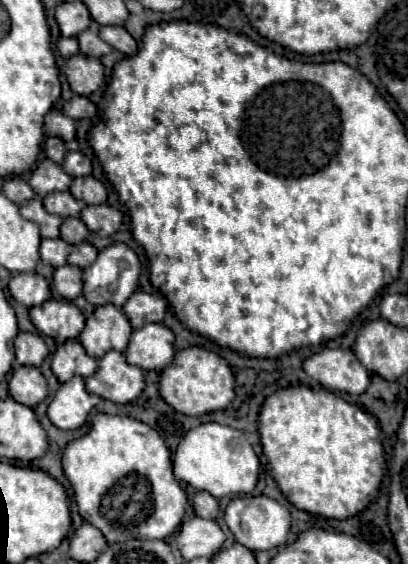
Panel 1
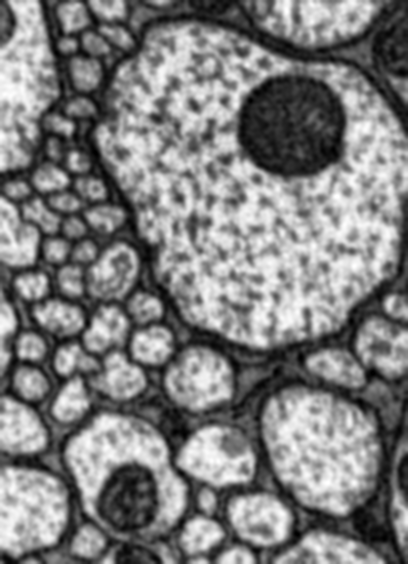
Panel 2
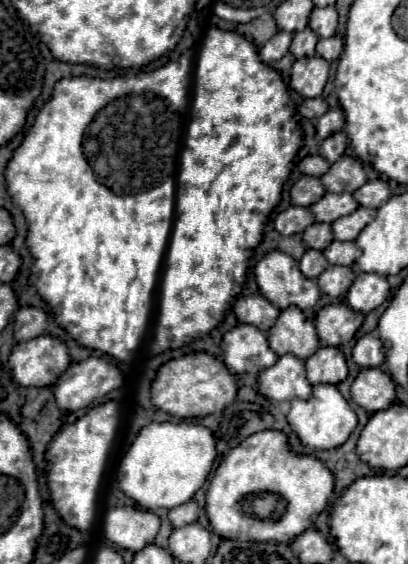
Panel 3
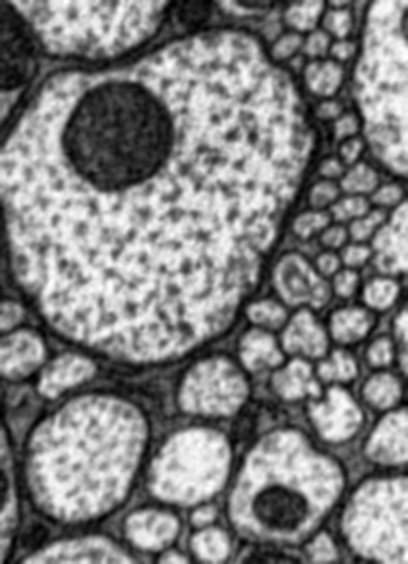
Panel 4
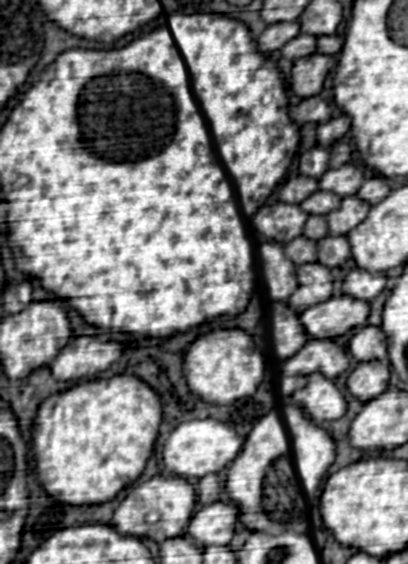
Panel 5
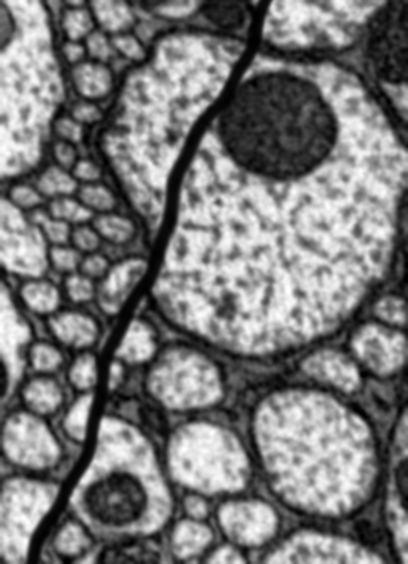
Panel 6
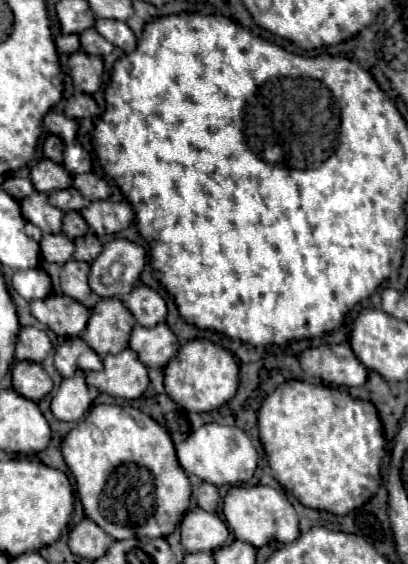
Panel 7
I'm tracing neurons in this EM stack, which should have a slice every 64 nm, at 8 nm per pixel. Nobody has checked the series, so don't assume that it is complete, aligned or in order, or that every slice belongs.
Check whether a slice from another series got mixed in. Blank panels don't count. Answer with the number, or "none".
none

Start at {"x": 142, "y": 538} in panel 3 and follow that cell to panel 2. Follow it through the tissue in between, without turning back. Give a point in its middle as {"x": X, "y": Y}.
{"x": 261, "y": 520}

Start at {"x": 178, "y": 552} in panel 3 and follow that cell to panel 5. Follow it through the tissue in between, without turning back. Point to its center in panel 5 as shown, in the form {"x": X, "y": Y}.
{"x": 214, "y": 525}

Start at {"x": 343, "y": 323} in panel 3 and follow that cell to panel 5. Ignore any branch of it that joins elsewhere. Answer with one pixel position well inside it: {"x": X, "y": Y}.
{"x": 334, "y": 316}

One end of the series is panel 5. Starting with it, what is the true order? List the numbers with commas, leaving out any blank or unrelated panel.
5, 7, 2, 1, 6, 4, 3

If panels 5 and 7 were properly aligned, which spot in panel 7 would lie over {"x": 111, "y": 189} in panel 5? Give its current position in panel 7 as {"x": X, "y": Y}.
{"x": 308, "y": 193}

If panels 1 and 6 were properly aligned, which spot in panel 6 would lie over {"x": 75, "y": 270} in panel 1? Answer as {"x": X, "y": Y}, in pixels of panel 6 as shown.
{"x": 90, "y": 277}

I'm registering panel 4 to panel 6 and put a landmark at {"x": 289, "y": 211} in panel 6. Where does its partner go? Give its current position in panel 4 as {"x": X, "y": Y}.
{"x": 106, "y": 216}

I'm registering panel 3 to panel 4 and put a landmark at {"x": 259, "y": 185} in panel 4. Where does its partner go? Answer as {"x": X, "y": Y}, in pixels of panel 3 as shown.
{"x": 241, "y": 181}

